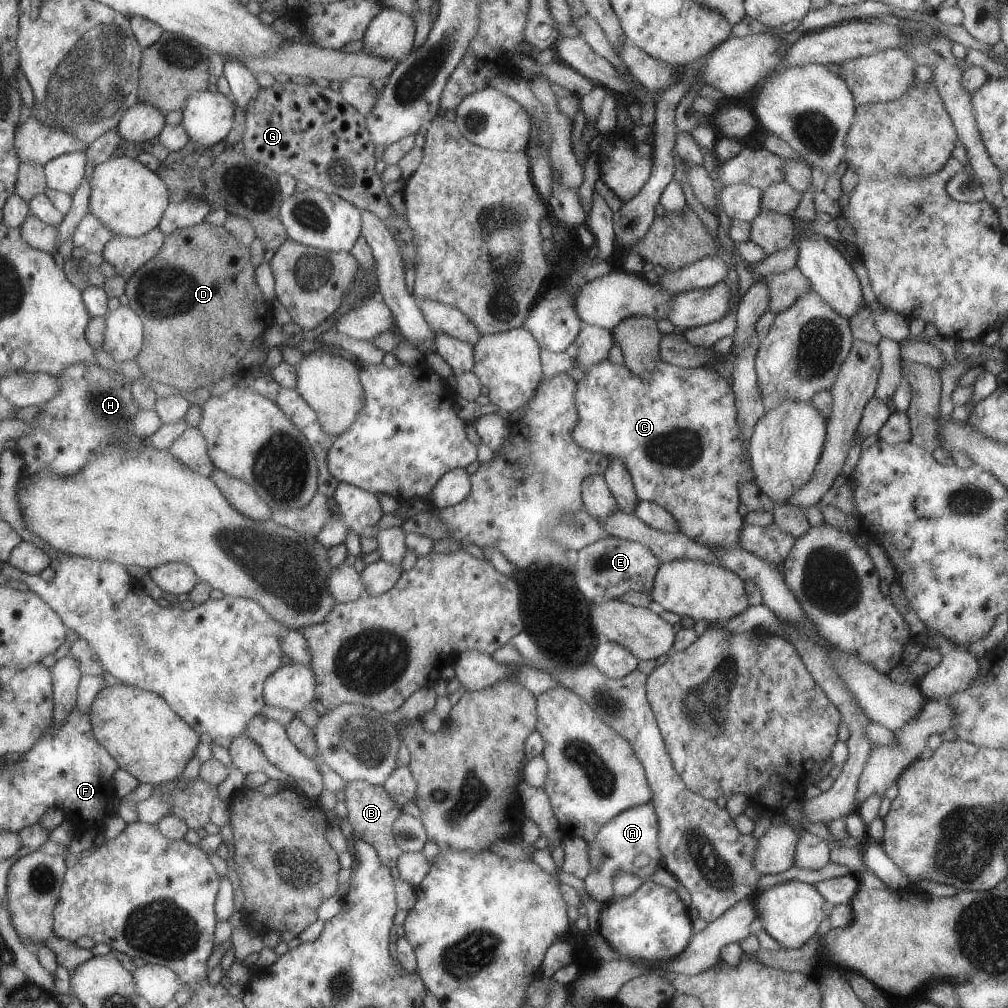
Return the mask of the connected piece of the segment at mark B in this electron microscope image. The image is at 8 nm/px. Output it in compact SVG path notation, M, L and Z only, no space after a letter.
M348 781L340 794L344 798L348 815L347 818L353 828L354 836L361 838L364 842L370 843L376 848L380 862L388 868L396 868L398 866L398 857L402 854L402 850L396 844L392 829L394 822L400 816L401 810L396 808L396 804L392 802L392 798L388 796L388 792L383 785L374 786L366 781Z

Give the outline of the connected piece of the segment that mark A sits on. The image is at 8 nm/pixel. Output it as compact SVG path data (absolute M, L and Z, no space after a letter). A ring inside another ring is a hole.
M652 801L629 808L620 814L617 814L594 838L594 842L588 843L588 860L592 864L592 870L584 879L587 894L600 903L606 903L613 898L612 880L620 872L630 872L640 876L646 881L659 868L658 864L662 862L663 856L659 849L659 820L656 808ZM640 854L646 854L650 861L646 866L634 866L635 858Z

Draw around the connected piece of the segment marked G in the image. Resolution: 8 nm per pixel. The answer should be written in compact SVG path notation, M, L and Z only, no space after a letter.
M291 80L284 83L276 81L272 86L260 88L256 100L252 100L248 104L245 113L246 132L244 132L242 142L244 154L250 160L266 166L268 170L272 170L276 174L289 174L296 180L306 182L308 186L316 190L341 196L362 210L366 209L368 212L372 212L384 222L386 228L390 230L390 234L394 236L394 240L398 242L404 264L406 266L418 264L418 254L416 254L414 234L412 234L410 223L404 216L400 216L392 210L392 206L388 204L384 182L374 169L378 162L374 156L376 147L372 142L368 126L366 126L365 116L360 114L356 107L347 100L344 100L340 91L335 91L330 87L320 87L315 82L299 85Z

